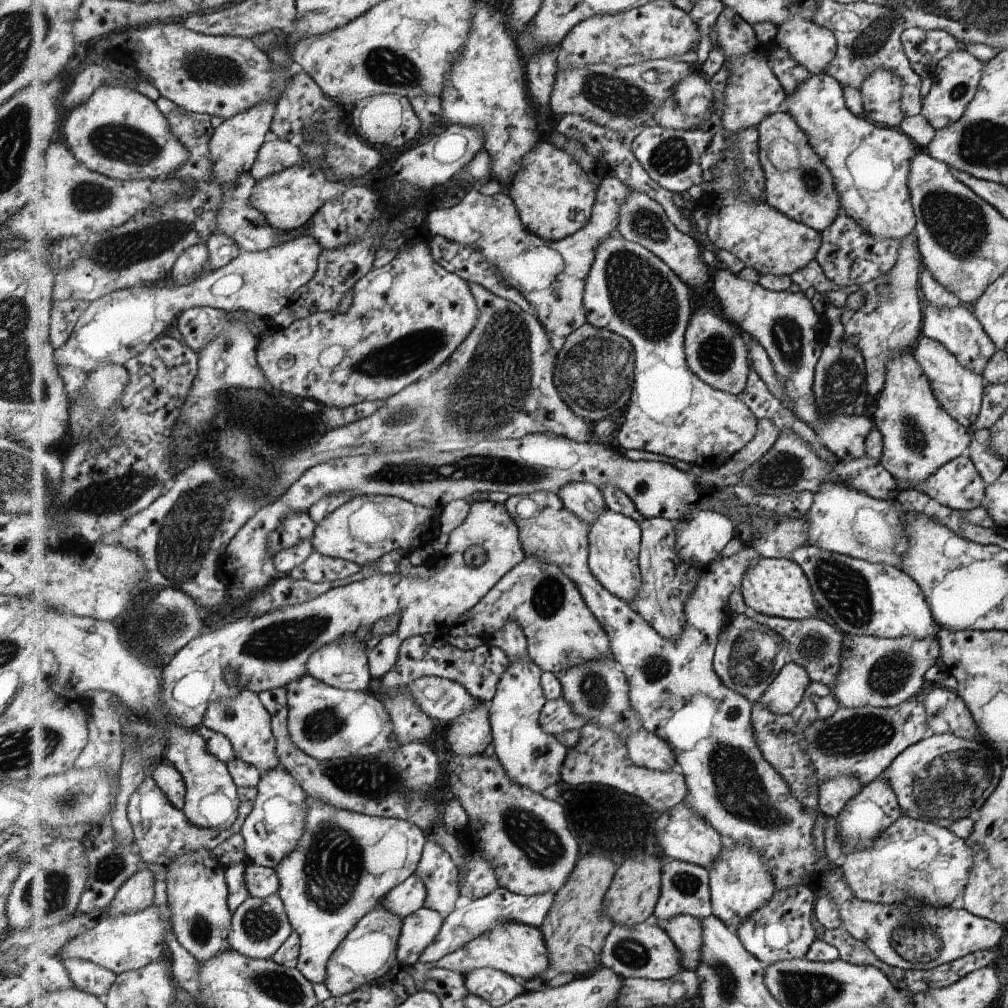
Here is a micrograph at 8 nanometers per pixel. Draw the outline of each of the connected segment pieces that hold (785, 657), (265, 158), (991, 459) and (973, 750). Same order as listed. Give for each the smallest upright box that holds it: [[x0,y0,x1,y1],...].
[[714,613,792,703],[252,137,305,181],[965,429,1005,486],[879,732,1003,824]]

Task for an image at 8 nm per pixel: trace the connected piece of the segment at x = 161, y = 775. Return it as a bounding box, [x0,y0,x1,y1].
[150,761,187,810]

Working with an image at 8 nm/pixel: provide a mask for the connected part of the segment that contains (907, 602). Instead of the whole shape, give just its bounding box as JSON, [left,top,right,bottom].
[790,546,940,638]

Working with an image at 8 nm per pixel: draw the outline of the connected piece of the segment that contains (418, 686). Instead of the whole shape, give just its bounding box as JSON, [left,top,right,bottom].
[409,675,480,722]

